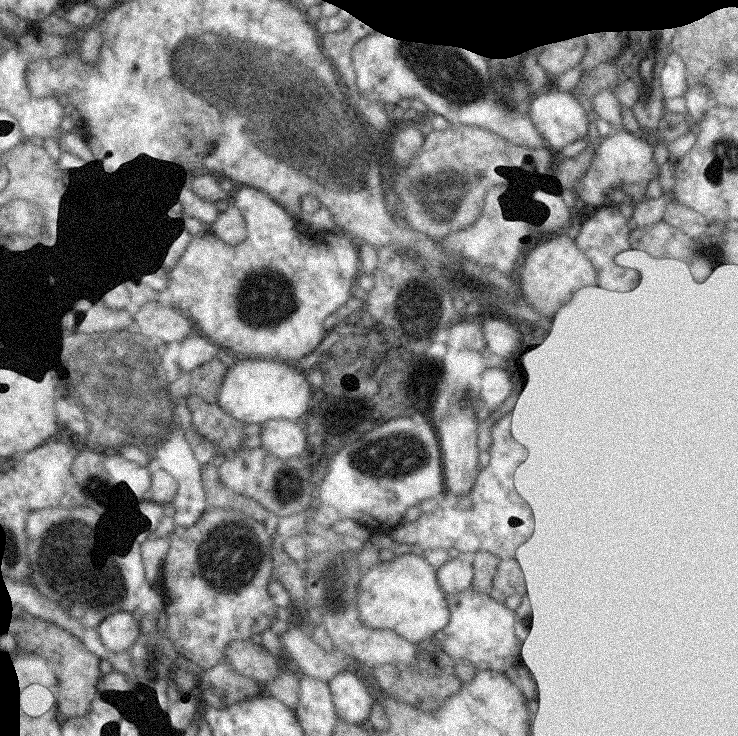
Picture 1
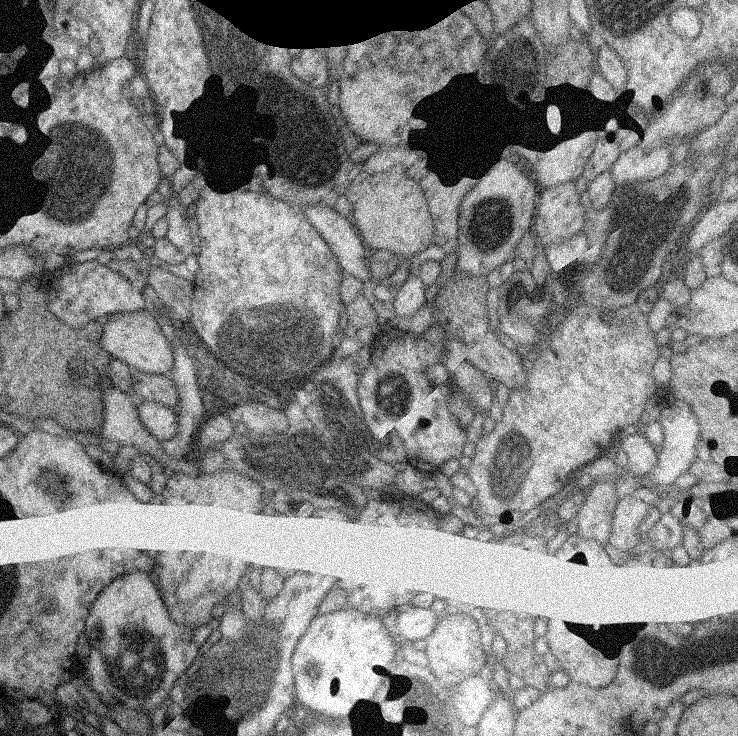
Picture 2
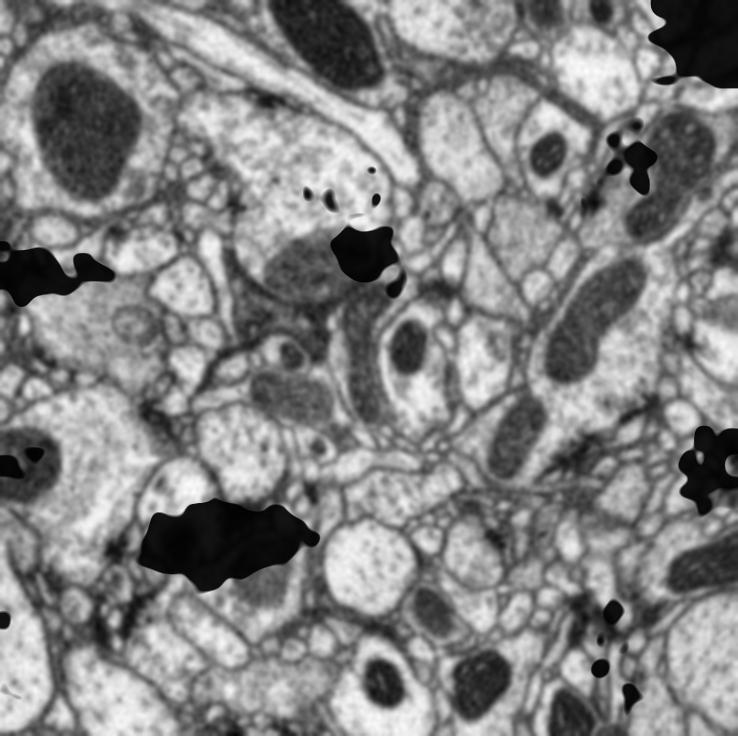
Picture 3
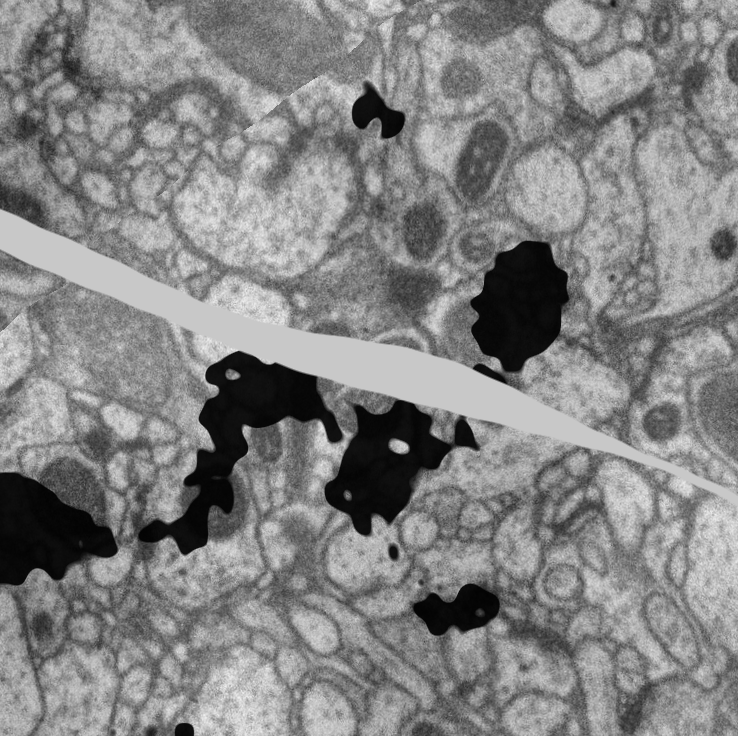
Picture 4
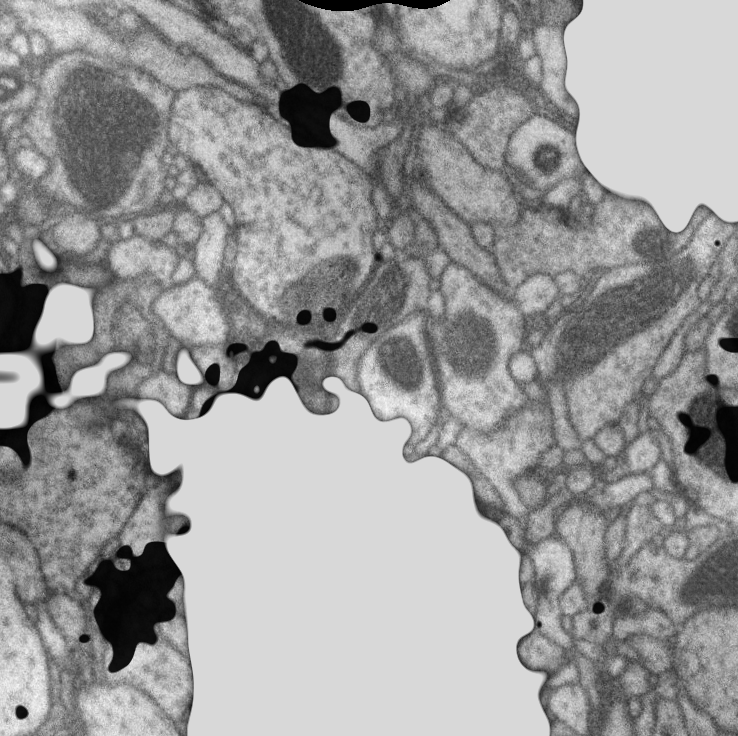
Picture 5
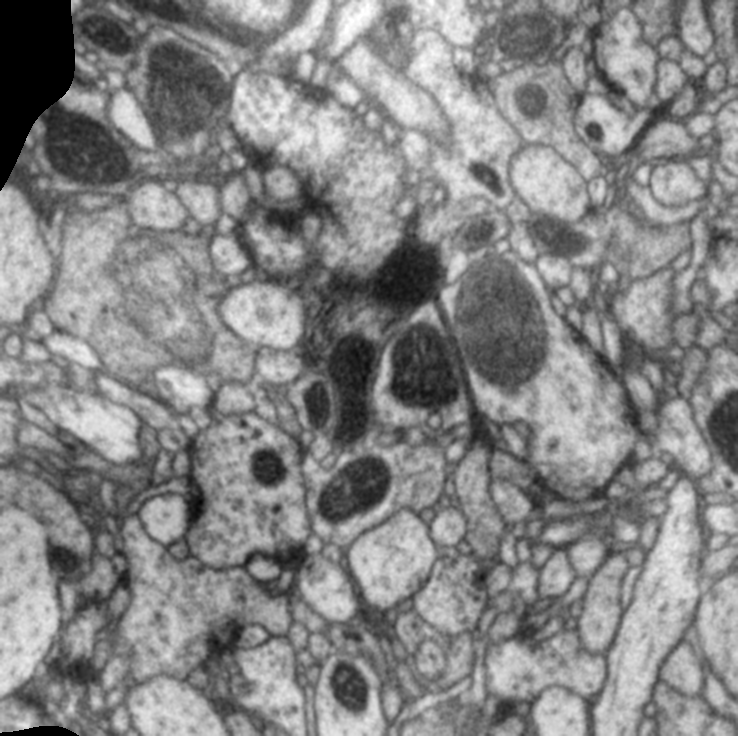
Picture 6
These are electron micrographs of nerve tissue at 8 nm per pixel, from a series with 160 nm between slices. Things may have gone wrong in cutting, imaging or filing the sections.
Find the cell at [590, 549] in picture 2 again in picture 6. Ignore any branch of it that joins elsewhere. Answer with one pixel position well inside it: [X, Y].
[683, 668]

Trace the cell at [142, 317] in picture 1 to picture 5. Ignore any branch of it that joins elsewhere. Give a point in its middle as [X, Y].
[76, 234]

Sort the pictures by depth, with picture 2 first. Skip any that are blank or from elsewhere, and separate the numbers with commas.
2, 3, 5, 6, 4, 1

